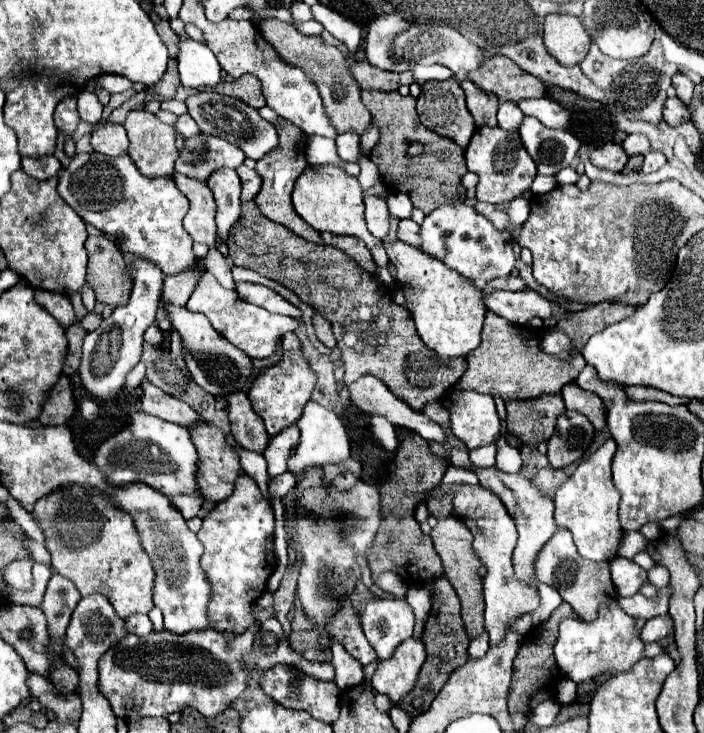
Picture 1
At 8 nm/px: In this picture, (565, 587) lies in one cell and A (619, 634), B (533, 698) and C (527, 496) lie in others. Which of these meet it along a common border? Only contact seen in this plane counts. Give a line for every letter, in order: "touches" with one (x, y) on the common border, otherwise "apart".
A: touches (597, 613)
B: touches (572, 608)
C: touches (537, 555)

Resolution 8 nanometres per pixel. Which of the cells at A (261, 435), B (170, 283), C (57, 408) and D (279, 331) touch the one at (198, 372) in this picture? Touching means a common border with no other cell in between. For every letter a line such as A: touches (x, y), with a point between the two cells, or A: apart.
A: touches (235, 393)
B: touches (172, 302)
C: apart
D: touches (219, 331)

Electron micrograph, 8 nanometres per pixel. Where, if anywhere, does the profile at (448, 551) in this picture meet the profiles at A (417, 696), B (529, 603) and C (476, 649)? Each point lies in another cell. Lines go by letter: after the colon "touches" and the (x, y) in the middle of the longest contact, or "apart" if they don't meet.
A: touches (459, 604)
B: touches (472, 538)
C: touches (477, 635)

